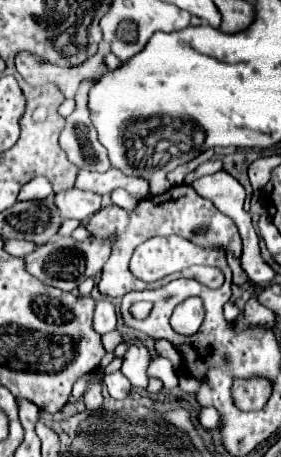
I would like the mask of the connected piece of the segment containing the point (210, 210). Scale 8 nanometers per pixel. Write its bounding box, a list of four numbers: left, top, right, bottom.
[87,184,249,298]

